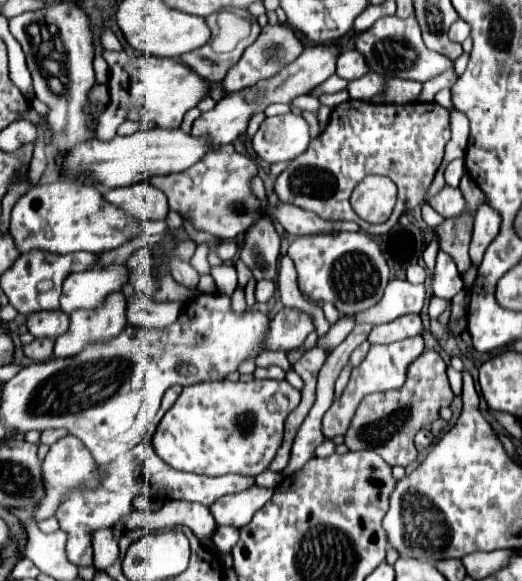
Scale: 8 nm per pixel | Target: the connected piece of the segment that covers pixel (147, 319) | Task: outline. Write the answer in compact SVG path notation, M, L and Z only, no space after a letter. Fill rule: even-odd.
M143 292L127 298L127 322L143 328L167 328L181 310L181 302L155 302Z

